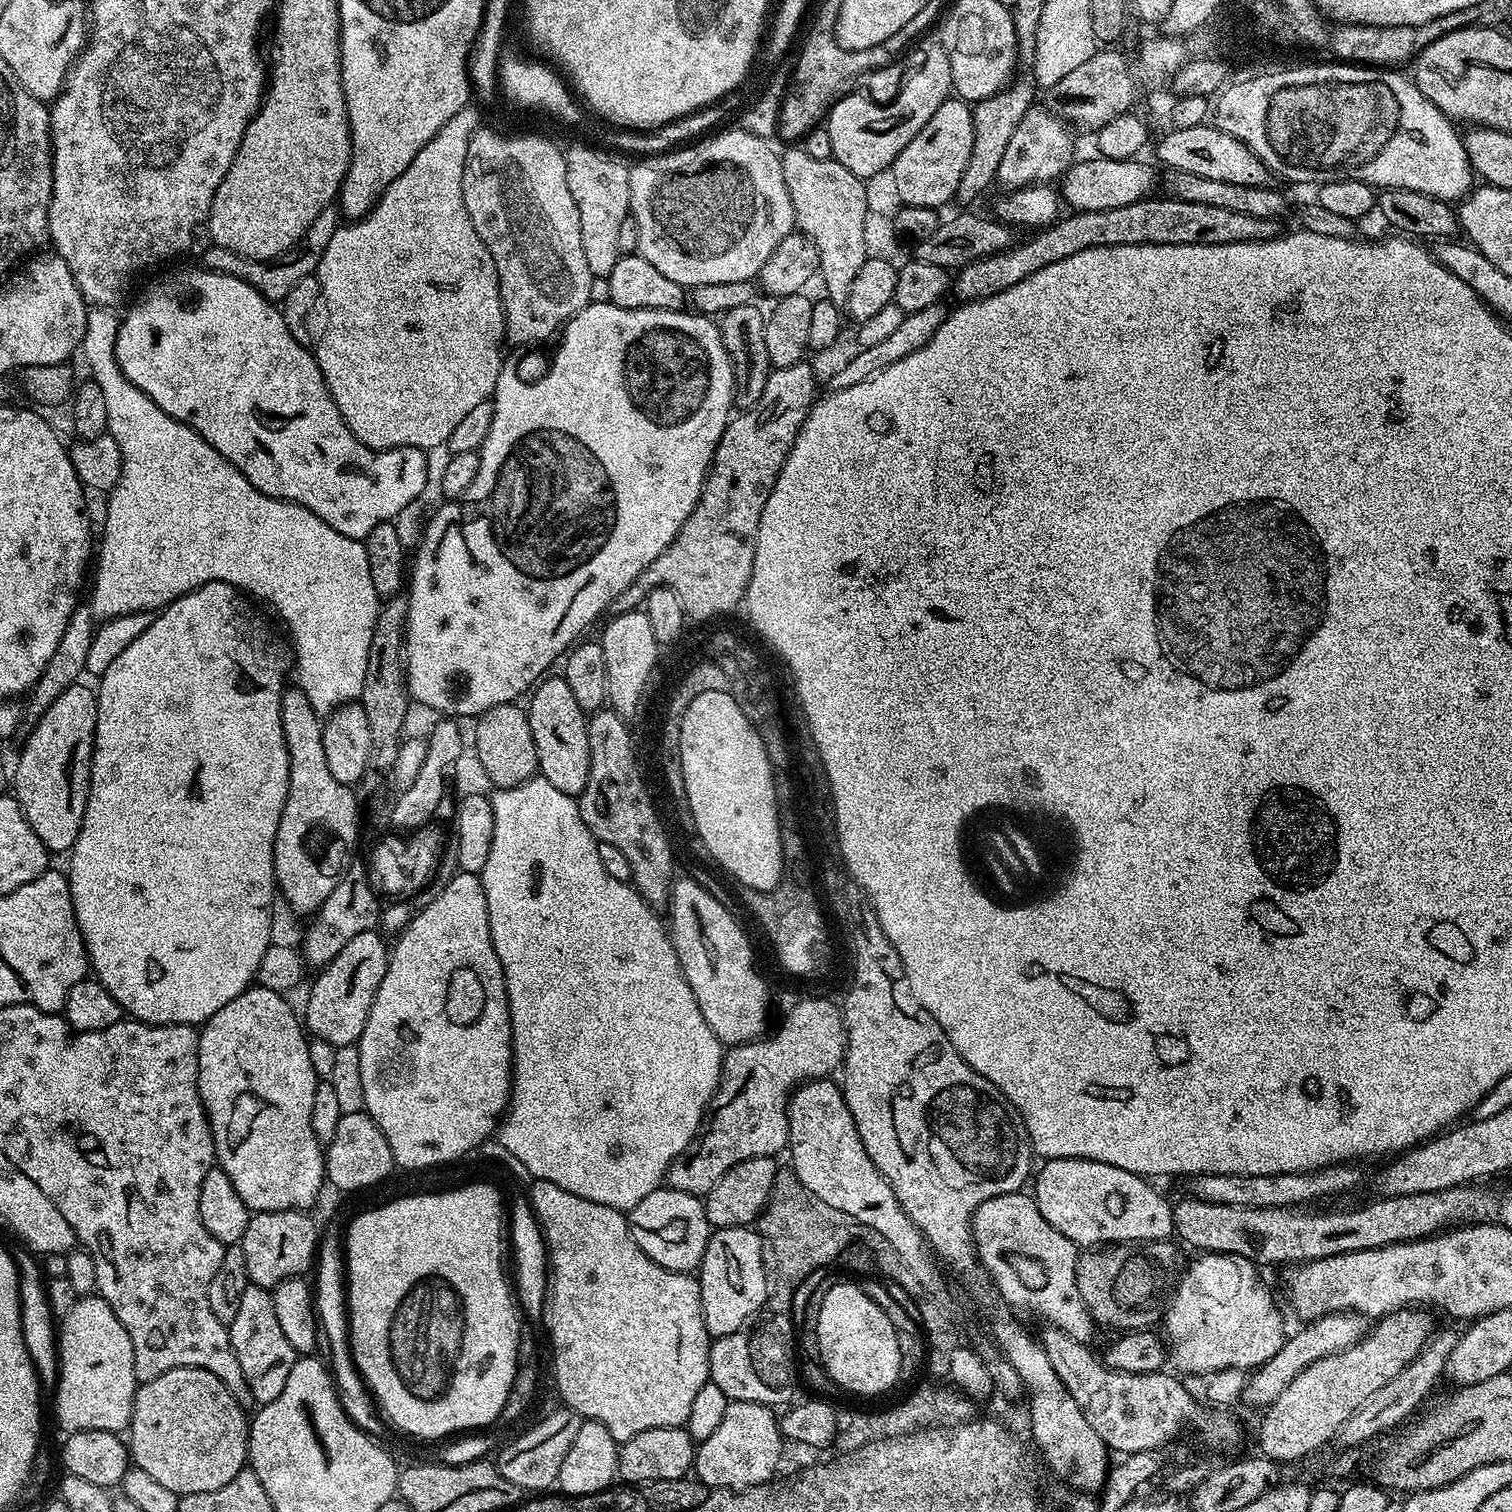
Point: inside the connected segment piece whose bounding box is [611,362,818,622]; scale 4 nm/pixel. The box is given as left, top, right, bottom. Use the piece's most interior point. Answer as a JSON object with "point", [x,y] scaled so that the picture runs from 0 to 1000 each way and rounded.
{"point":[469,372]}

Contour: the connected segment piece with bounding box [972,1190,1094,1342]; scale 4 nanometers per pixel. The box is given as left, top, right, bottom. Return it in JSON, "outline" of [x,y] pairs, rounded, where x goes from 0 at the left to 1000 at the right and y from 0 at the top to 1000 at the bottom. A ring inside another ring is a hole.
{"outline":[[[675,787],[663,790],[647,798],[643,804],[646,832],[667,866],[683,868],[691,873],[691,876],[704,881],[708,885],[722,887],[724,874],[717,865],[712,851],[713,823],[708,821],[705,816],[700,816],[700,813],[689,806],[685,793],[679,789]]]}

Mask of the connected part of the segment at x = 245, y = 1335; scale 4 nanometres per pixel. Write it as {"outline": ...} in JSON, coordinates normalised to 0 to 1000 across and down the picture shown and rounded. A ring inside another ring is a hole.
{"outline":[[[165,849],[163,853],[160,855],[157,870],[153,876],[150,876],[150,879],[155,896],[157,896],[157,901],[160,903],[160,909],[163,909],[163,917],[165,917],[167,927],[170,929],[181,927],[181,925],[184,925],[184,922],[187,922],[189,917],[189,911],[192,911],[192,906],[194,906],[197,895],[194,890],[192,890],[189,882],[187,882],[184,869],[181,869],[179,854]]]}

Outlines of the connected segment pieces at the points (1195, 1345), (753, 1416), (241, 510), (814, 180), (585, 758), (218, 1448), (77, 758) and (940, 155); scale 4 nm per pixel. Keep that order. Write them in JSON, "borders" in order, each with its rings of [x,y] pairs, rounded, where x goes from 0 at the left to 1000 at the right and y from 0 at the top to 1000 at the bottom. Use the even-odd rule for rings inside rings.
{"borders":[[[[796,829],[778,846],[774,858],[769,871],[769,879],[774,901],[782,907],[781,909],[798,910],[810,905],[820,907],[830,906],[837,902],[845,893],[848,893],[851,886],[849,873],[841,860],[837,850],[833,847],[831,837],[821,830]]],[[[485,926],[480,930],[480,936],[470,951],[462,953],[459,960],[459,976],[470,985],[491,985],[511,978],[517,970],[516,940],[507,929]]],[[[59,203],[54,227],[56,238],[58,240],[59,245],[61,245],[60,251],[67,256],[68,265],[70,265],[72,274],[71,288],[74,288],[75,292],[78,292],[78,298],[81,298],[79,315],[74,322],[74,325],[70,328],[71,337],[69,339],[69,358],[67,360],[65,358],[65,360],[66,374],[63,376],[63,384],[61,386],[61,397],[60,397],[62,408],[64,411],[69,411],[89,405],[103,405],[104,403],[110,402],[112,399],[116,398],[119,394],[123,394],[124,392],[128,392],[129,389],[133,389],[139,385],[149,385],[162,393],[166,393],[170,397],[172,396],[175,397],[177,399],[181,399],[183,406],[190,412],[190,415],[193,417],[194,427],[192,426],[192,428],[194,429],[194,444],[196,442],[196,446],[198,446],[197,454],[202,459],[202,462],[210,474],[216,475],[225,466],[237,464],[239,459],[239,451],[242,448],[245,422],[247,419],[247,411],[250,404],[250,395],[247,390],[247,384],[245,383],[245,372],[242,369],[241,357],[229,356],[229,353],[224,353],[224,351],[221,351],[221,348],[216,348],[216,345],[213,345],[213,343],[210,343],[210,340],[196,333],[173,327],[170,323],[165,321],[164,317],[155,308],[149,306],[149,303],[147,303],[147,300],[144,300],[144,298],[142,298],[142,295],[139,295],[139,292],[136,292],[136,290],[134,290],[126,282],[123,282],[112,274],[110,274],[110,271],[107,271],[107,269],[104,269],[104,266],[102,266],[97,261],[94,261],[94,258],[91,258],[91,255],[89,255],[89,253],[86,253],[86,250],[83,250],[83,247],[81,247],[77,239],[77,224],[80,211],[80,207],[77,204]]],[[[530,97],[522,98],[524,99],[516,103],[516,109],[520,128],[522,128],[525,136],[526,151],[536,157],[538,165],[541,165],[541,185],[545,187],[544,195],[558,202],[560,194],[562,194],[562,188],[574,171],[571,160],[573,140],[572,120],[562,115],[557,107],[538,104]]],[[[358,449],[354,453],[351,458],[352,464],[348,466],[351,484],[353,485],[353,493],[357,505],[356,511],[364,517],[364,520],[366,520],[366,522],[372,522],[372,525],[381,528],[386,523],[390,512],[389,476],[373,449],[362,449]]],[[[116,905],[112,907],[107,908],[104,911],[95,913],[90,919],[90,924],[87,928],[87,940],[83,945],[83,954],[86,958],[86,966],[88,969],[94,972],[97,972],[97,975],[99,975],[99,978],[103,979],[107,983],[110,983],[110,985],[116,987],[117,990],[123,988],[134,988],[136,985],[144,985],[144,983],[149,983],[149,980],[152,980],[152,978],[155,978],[155,975],[157,975],[164,968],[164,942],[165,937],[163,936],[162,929],[159,929],[155,925],[155,922],[152,922],[152,919],[149,919],[149,917],[144,910],[139,909],[139,906],[134,906],[133,905]]],[[[54,451],[46,454],[44,459],[41,459],[28,472],[26,477],[18,485],[19,490],[13,497],[13,503],[9,505],[9,526],[13,531],[16,540],[20,544],[22,552],[29,558],[32,564],[44,564],[52,554],[52,549],[54,546],[54,541],[58,530],[58,517],[61,509],[61,487],[63,485],[63,464],[64,458],[61,458]]],[[[628,65],[618,73],[618,76],[602,94],[599,99],[594,102],[589,112],[594,123],[594,131],[596,136],[612,136],[620,139],[624,135],[630,135],[632,132],[634,120],[639,113],[639,107],[642,107],[642,99],[644,99],[644,69],[640,66]]]]}

